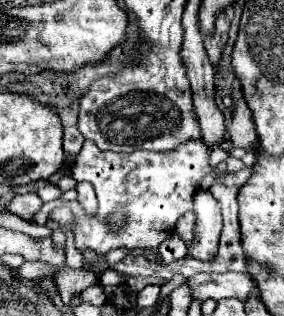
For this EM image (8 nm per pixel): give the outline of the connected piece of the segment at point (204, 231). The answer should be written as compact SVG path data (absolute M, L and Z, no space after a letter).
M198 190L194 196L194 214L196 214L196 236L188 244L188 254L200 262L210 262L216 258L222 216L220 204L210 196L210 190Z

